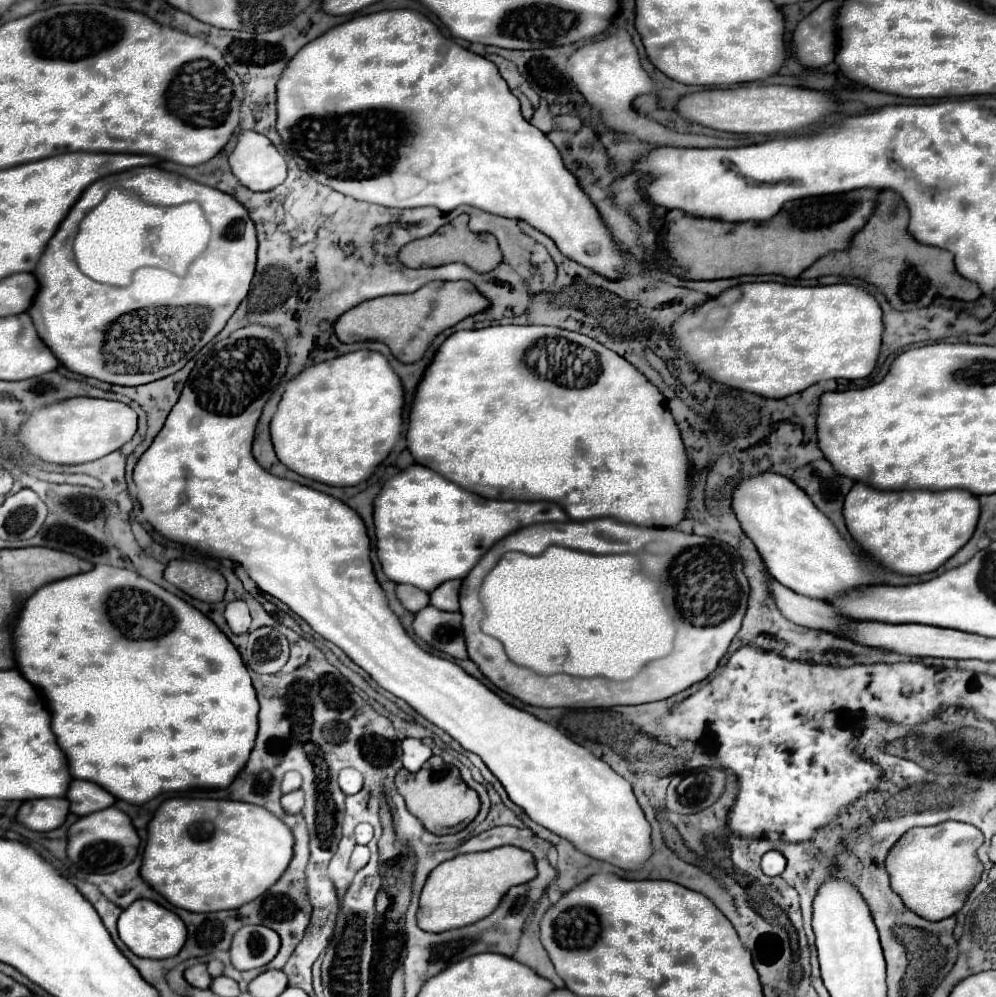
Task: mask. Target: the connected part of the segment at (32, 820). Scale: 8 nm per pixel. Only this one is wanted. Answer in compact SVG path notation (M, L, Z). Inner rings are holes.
M42 798L42 800L26 800L16 812L16 820L36 832L48 832L66 820L68 800L66 798Z

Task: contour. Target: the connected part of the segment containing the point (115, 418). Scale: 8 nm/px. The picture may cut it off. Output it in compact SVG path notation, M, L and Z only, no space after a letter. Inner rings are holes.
M68 398L32 412L18 428L24 450L50 464L84 464L124 446L136 432L136 412L122 402L98 398Z

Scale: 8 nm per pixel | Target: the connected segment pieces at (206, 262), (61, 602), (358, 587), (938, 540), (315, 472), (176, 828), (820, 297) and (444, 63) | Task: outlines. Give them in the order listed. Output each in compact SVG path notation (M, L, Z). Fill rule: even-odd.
M158 166L110 174L86 188L74 208L70 208L66 220L58 226L58 232L50 238L46 252L42 252L42 260L38 260L38 268L32 272L40 290L26 312L34 320L34 328L42 342L70 372L120 386L148 384L184 368L184 364L224 328L250 290L256 248L256 230L248 210L230 194ZM110 188L130 190L146 204L172 206L192 200L202 206L212 236L208 248L190 266L190 276L194 276L198 288L202 288L202 300L198 300L198 304L146 304L146 308L134 308L134 288L106 286L80 272L72 252L78 224L86 212L104 200Z
M100 564L86 574L76 574L38 588L24 602L16 618L12 642L14 642L14 660L18 670L26 680L30 680L38 690L42 690L46 698L46 708L52 716L52 732L56 734L58 746L66 754L72 778L96 782L118 800L130 804L144 804L162 792L182 792L190 788L226 788L236 778L236 774L244 768L250 756L250 748L254 746L254 736L258 732L258 700L240 652L218 630L218 626L210 618L206 618L200 610L196 610L176 594L170 594L168 590L160 588L158 584L138 576L136 572ZM112 592L124 592L122 614L120 610L108 612L108 600Z
M250 324L232 332L226 340L216 342L198 358L180 400L168 414L168 420L150 448L134 466L132 480L144 518L166 540L240 564L262 592L284 602L322 638L340 646L352 662L378 682L378 686L408 702L420 716L448 732L464 750L478 754L488 770L502 782L508 798L534 822L570 840L578 850L596 860L610 862L624 870L640 868L650 856L650 824L636 802L630 782L618 776L588 748L570 740L556 726L506 704L458 664L422 650L406 634L398 616L388 608L384 590L372 570L370 540L362 518L344 502L294 480L278 478L254 460L252 438L256 422L270 392L284 376L286 366L288 354L282 336L260 324Z
M858 482L850 490L850 496L846 496L842 514L854 542L858 542L858 546L864 552L868 552L874 560L878 560L882 568L902 574L902 576L920 576L920 574L934 572L936 568L940 568L970 540L978 522L980 504L970 492L964 492L964 490L880 492L876 488L868 488L866 484Z
M356 350L334 360L308 366L286 384L276 414L270 420L270 438L278 460L300 476L330 486L354 486L366 480L394 446L402 426L404 392L400 378L380 352Z
M168 798L148 824L140 876L176 908L232 910L258 898L284 874L292 846L292 832L266 808L232 800Z
M754 282L754 284L738 284L734 288L728 288L726 292L722 292L722 296L714 296L710 300L706 300L706 304L700 304L698 308L690 308L690 312L682 314L676 322L674 322L674 346L682 348L682 356L686 356L686 360L690 364L694 364L694 370L702 376L708 376L710 380L724 384L728 388L734 390L742 390L742 392L752 392L764 398L786 398L790 394L802 392L808 386L822 382L822 380L838 380L838 378L846 378L846 380L858 380L858 378L866 378L876 364L878 352L880 352L880 338L882 338L882 310L878 306L878 302L874 300L874 296L870 296L868 292L864 292L858 286L852 284L834 284L834 286L784 286L778 282Z
M382 10L366 16L356 16L344 24L338 24L330 28L326 34L318 36L316 40L308 42L304 48L298 50L298 54L290 60L288 68L282 72L278 84L276 84L276 110L278 110L278 120L276 120L276 130L284 140L286 152L296 160L296 164L308 172L316 182L330 186L332 190L352 196L356 200L372 202L378 206L386 208L418 208L418 206L434 206L442 212L452 212L454 208L468 204L498 216L506 218L518 218L526 220L546 236L550 236L558 250L564 252L568 258L580 262L582 266L598 272L600 276L606 276L610 280L620 280L618 276L626 274L626 258L624 254L616 248L614 238L610 236L610 230L606 224L600 220L598 210L590 200L586 200L586 194L582 188L578 188L578 180L570 176L570 170L564 168L560 152L554 148L554 144L530 122L526 122L520 114L520 102L518 98L508 90L506 80L500 76L498 68L452 42L450 38L444 38L440 30L420 12L416 10Z

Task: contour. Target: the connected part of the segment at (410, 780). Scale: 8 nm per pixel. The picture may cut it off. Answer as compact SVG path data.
M432 756L416 774L398 770L394 778L398 794L404 798L406 808L414 814L428 832L437 835L455 834L466 828L480 810L478 794L464 784L456 766L446 764L440 756Z

